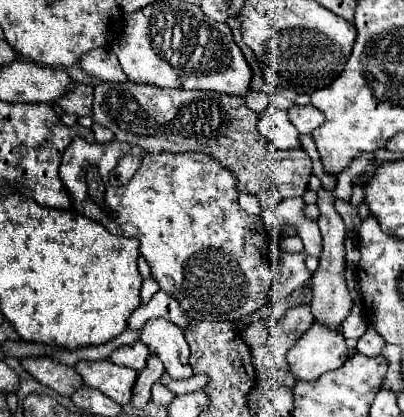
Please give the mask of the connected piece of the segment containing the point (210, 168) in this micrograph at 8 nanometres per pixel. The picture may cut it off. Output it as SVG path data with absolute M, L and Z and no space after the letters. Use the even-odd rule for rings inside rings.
M75 138L71 146L63 152L59 176L69 190L71 206L77 214L105 224L105 228L115 236L133 236L139 240L141 256L151 266L151 274L159 282L159 288L173 296L191 320L233 322L257 312L267 302L267 296L277 280L277 274L267 256L269 232L261 216L251 216L237 204L237 176L235 172L217 164L217 160L209 160L209 156L201 152L163 152L157 156L145 156L141 148L121 144L117 140L109 144L89 144L81 138ZM123 156L143 156L143 162L127 184L111 186L109 174L115 170L119 158ZM89 168L97 168L105 184L107 208L93 204L87 194L85 176Z

